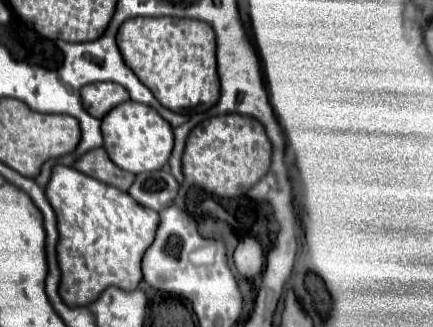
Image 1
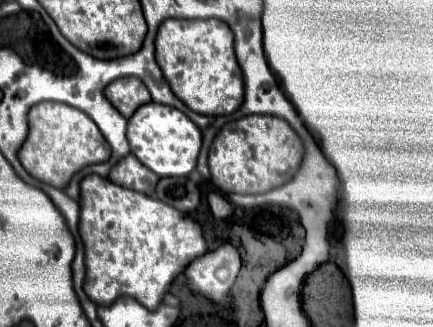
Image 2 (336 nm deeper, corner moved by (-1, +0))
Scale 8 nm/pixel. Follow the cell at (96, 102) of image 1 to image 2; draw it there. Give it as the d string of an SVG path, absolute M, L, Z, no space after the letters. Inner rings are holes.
M119 78L107 86L105 94L125 118L131 118L137 106L151 102L151 94L139 78Z

